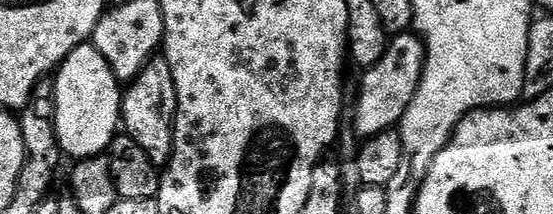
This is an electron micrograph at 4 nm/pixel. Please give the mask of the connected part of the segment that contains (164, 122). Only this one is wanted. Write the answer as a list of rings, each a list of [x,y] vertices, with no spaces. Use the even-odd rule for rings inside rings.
[[[152,58],[141,70],[141,74],[137,74],[137,78],[122,89],[122,93],[122,131],[133,138],[133,142],[137,142],[145,154],[149,154],[149,162],[153,162],[156,168],[166,168],[173,154],[175,116],[179,113],[177,86],[173,82],[173,70],[169,70],[169,62],[162,58]]]

